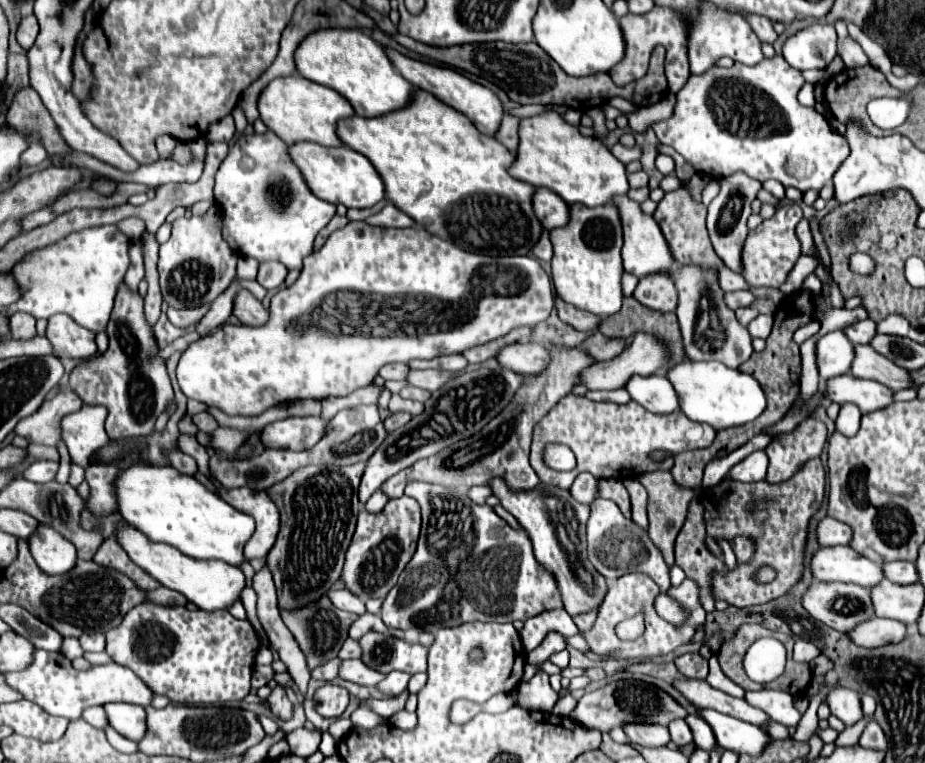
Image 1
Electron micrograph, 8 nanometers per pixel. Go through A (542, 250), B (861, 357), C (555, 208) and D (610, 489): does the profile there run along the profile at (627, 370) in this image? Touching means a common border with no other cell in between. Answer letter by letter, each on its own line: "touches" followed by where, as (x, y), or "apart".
A: apart
B: apart
C: apart
D: apart

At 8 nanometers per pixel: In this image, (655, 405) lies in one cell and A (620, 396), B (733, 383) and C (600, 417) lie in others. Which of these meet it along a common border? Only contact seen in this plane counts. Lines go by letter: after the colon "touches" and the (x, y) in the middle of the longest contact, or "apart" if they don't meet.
A: touches (628, 393)
B: touches (675, 390)
C: touches (651, 411)

